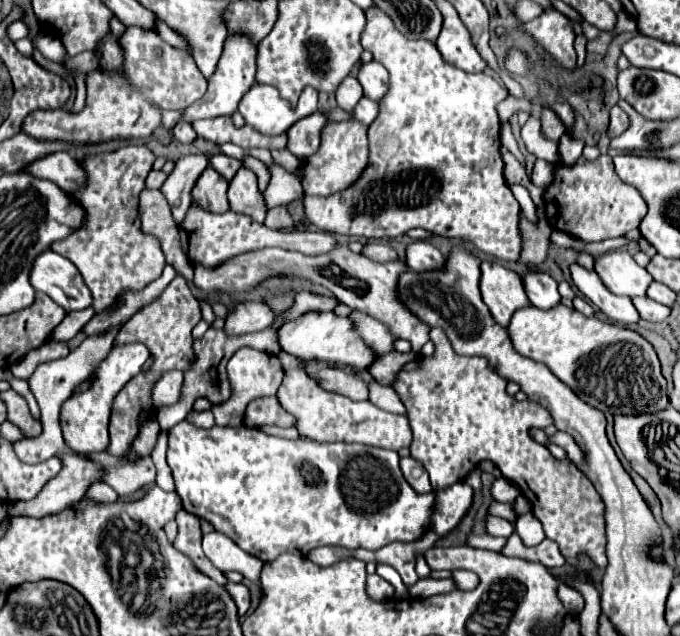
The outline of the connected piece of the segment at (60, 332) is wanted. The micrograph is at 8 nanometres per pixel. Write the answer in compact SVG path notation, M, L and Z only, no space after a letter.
M88 307L84 311L68 313L66 319L52 331L52 339L54 341L70 341L92 317L94 317L94 309L92 307Z

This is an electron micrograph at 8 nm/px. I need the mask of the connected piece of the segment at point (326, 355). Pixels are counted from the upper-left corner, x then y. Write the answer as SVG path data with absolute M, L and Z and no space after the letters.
M304 313L296 321L290 321L278 331L280 347L302 359L322 359L336 365L354 365L356 369L368 369L374 361L374 353L364 345L360 335L352 329L346 317L336 317L328 313Z

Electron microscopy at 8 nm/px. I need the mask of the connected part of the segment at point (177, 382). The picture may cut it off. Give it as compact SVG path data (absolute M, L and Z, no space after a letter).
M170 371L155 383L152 389L152 397L156 397L156 409L166 407L174 401L180 401L180 393L184 387L182 377L184 377L182 371Z

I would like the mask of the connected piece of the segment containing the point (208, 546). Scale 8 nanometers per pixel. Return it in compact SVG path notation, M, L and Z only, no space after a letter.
M220 533L204 535L204 553L220 571L238 571L246 579L250 579L256 587L262 587L260 573L264 563L240 551L240 547L236 547L234 541L230 541L228 537Z

